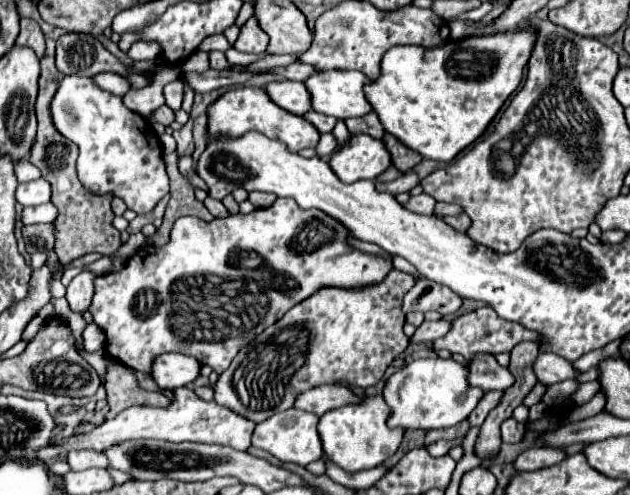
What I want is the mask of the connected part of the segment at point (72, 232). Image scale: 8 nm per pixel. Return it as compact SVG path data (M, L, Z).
M43 56L41 58L41 78L39 78L39 96L37 96L37 136L31 148L31 164L35 164L43 178L51 184L51 202L55 204L55 208L59 210L59 216L55 218L53 226L55 226L55 252L59 256L59 260L63 264L69 264L71 260L87 254L87 252L99 252L103 256L113 256L121 246L121 234L111 226L113 220L113 212L111 212L111 200L113 194L93 194L87 192L85 186L79 182L77 172L75 172L75 162L79 156L79 148L77 144L69 142L61 132L57 132L55 124L53 124L53 116L51 116L51 100L61 84L63 74L57 72L55 68L55 60L51 56Z

